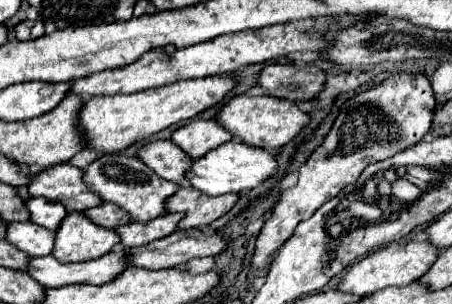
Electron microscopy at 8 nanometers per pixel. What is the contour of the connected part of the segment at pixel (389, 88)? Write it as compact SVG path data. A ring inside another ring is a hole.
M423 73L389 75L369 91L359 91L349 97L339 107L337 119L325 141L299 169L299 183L281 193L281 201L277 201L271 217L265 221L251 257L251 271L257 273L263 269L289 235L293 235L297 223L309 219L313 211L333 199L343 187L355 183L369 163L389 159L399 151L417 145L433 125L435 105L431 81Z

